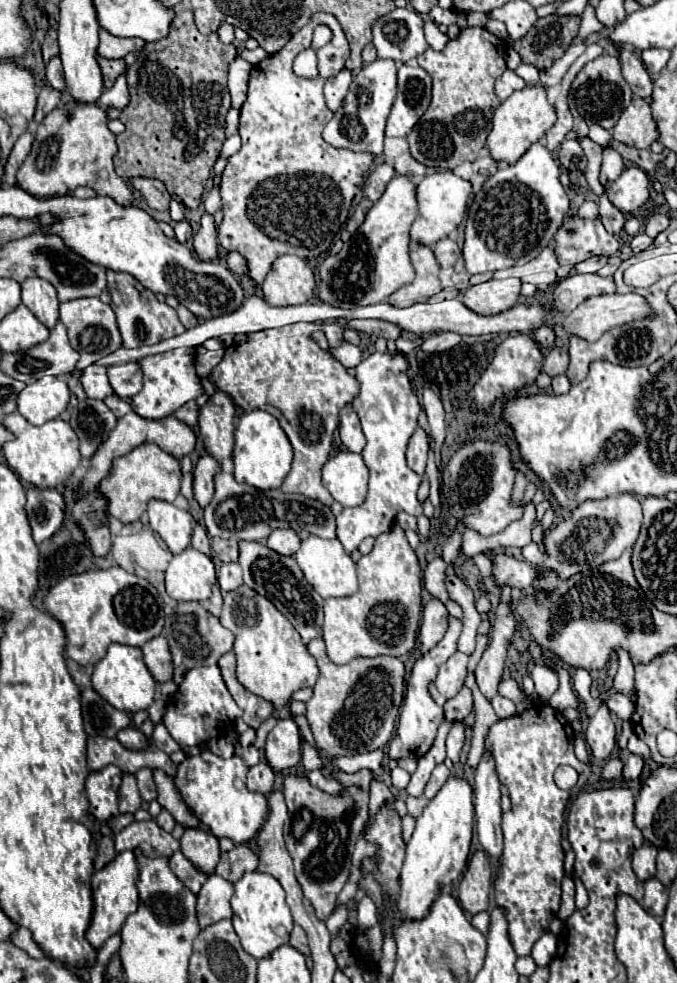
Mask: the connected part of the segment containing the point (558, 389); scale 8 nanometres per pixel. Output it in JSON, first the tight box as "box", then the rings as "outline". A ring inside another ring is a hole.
{"box":[552,375,570,395],"outline":[[[558,375],[558,377],[552,377],[552,391],[556,395],[562,395],[562,393],[568,393],[570,391],[570,381],[566,375]]]}

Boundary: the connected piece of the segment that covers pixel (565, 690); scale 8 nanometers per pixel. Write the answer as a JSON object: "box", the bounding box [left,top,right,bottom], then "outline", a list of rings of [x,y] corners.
{"box":[546,659,580,711],"outline":[[[546,659],[546,661],[548,661],[550,665],[556,665],[558,671],[560,671],[560,675],[558,675],[558,677],[560,677],[560,685],[558,685],[556,693],[550,697],[550,705],[552,705],[554,709],[558,709],[558,711],[564,711],[564,709],[568,709],[568,707],[580,711],[580,701],[578,701],[578,697],[576,697],[576,693],[574,693],[574,689],[572,689],[568,671],[566,671],[560,663],[556,663],[556,661],[550,661],[550,659]]]}

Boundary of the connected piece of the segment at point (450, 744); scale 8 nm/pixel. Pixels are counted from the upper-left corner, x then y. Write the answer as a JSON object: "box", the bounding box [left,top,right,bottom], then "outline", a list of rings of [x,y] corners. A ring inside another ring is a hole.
{"box":[446,723,464,763],"outline":[[[456,723],[450,733],[448,733],[448,739],[446,739],[446,753],[448,757],[458,763],[460,759],[460,751],[462,751],[462,745],[464,745],[464,725],[462,723]]]}

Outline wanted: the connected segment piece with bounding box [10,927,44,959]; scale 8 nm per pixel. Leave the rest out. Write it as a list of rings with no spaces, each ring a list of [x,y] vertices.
[[[16,929],[12,935],[10,935],[10,943],[12,945],[16,945],[16,947],[20,947],[22,951],[26,951],[32,959],[42,959],[44,957],[44,953],[42,953],[42,949],[38,949],[38,945],[34,943],[34,939],[30,937],[30,931],[28,929]]]

